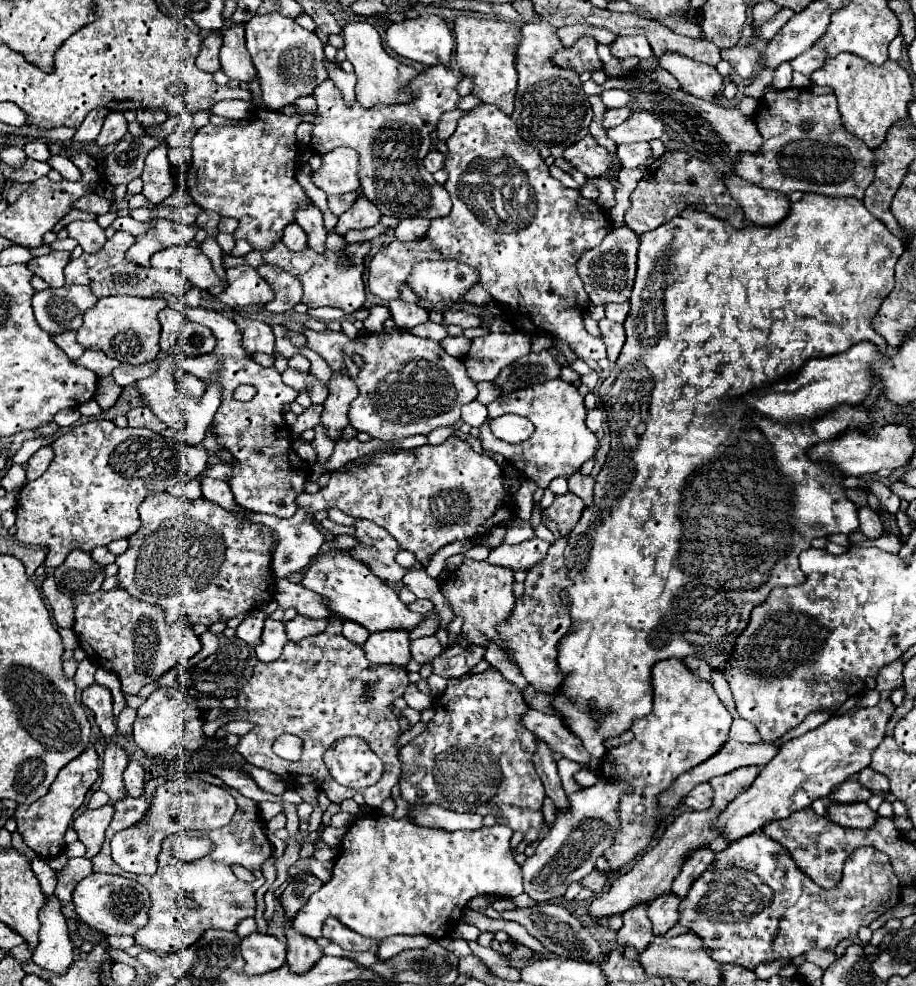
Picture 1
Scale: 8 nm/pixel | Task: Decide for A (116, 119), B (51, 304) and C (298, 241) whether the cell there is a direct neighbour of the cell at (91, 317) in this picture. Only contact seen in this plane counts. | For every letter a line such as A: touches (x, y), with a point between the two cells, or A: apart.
A: apart
B: touches (84, 314)
C: apart

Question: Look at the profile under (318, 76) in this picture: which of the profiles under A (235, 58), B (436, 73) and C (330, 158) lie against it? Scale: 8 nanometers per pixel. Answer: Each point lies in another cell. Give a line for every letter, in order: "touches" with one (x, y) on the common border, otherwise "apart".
A: touches (248, 51)
B: touches (318, 86)
C: apart

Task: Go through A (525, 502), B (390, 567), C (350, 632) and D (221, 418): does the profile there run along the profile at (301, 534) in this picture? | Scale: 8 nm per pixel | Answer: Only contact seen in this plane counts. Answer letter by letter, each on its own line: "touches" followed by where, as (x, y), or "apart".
A: touches (514, 505)
B: touches (381, 527)
C: apart
D: touches (279, 515)

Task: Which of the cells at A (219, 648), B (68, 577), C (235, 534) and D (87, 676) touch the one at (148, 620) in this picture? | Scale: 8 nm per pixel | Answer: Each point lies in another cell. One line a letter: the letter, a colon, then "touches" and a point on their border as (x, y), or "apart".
A: touches (183, 661)
B: touches (87, 593)
C: touches (156, 605)
D: touches (92, 662)

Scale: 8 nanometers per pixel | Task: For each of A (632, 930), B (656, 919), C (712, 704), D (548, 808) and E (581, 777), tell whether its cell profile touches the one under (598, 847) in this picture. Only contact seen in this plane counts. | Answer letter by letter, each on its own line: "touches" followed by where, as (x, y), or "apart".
A: apart
B: apart
C: touches (617, 808)
D: touches (554, 818)
E: touches (591, 785)

